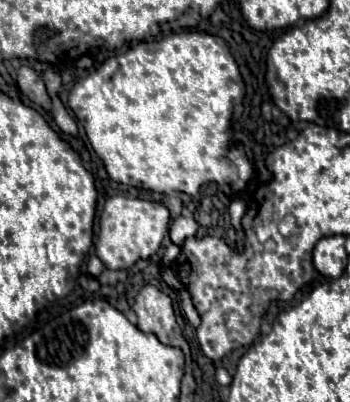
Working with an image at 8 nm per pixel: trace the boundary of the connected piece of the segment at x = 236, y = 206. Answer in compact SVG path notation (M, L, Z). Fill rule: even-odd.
M241 199L231 201L231 207L229 207L229 213L231 213L231 225L233 225L233 229L235 229L237 233L241 231L241 219L243 219L245 211L247 211L247 205L245 205Z

